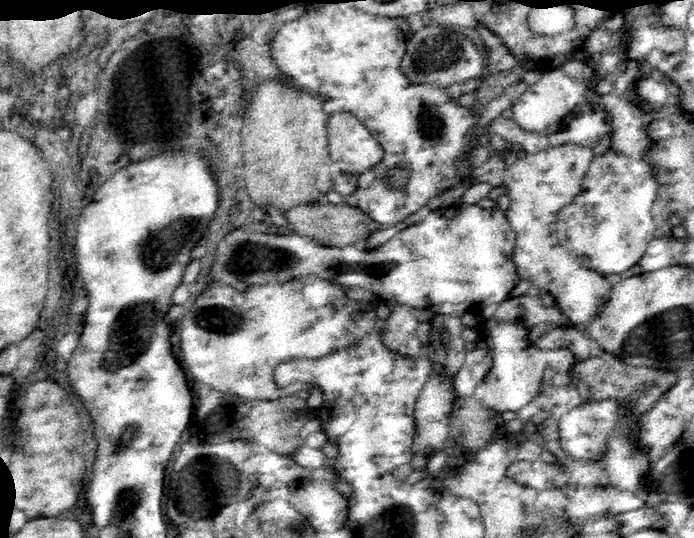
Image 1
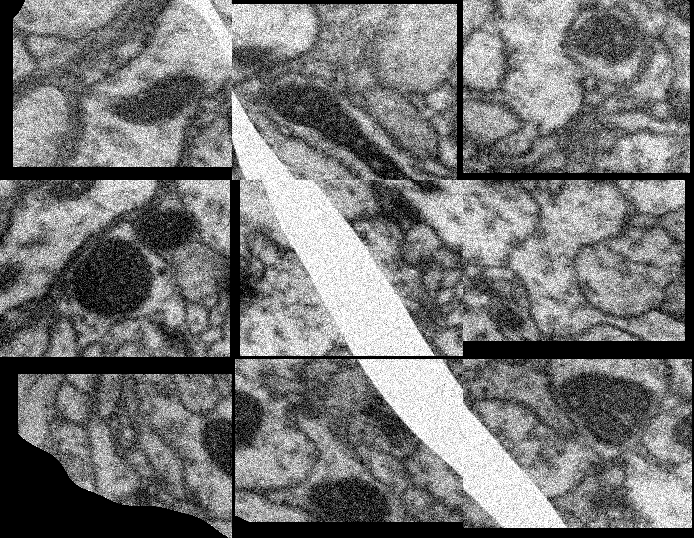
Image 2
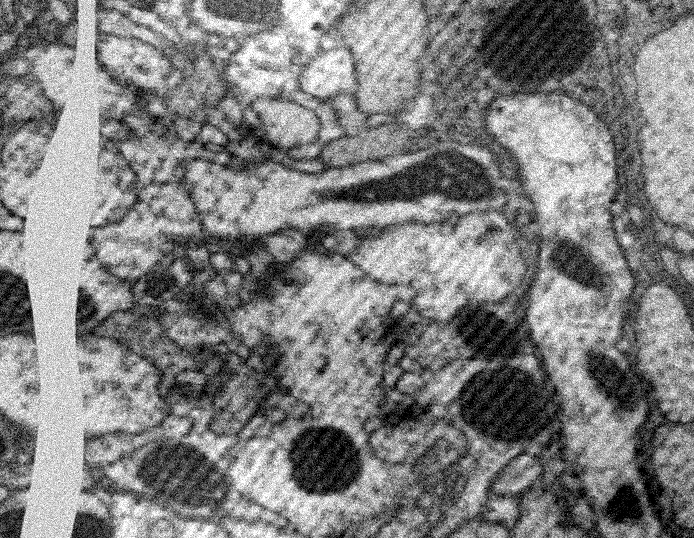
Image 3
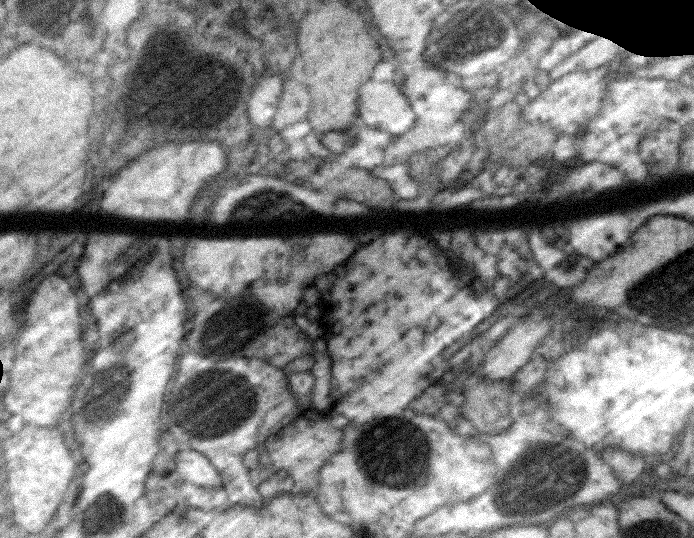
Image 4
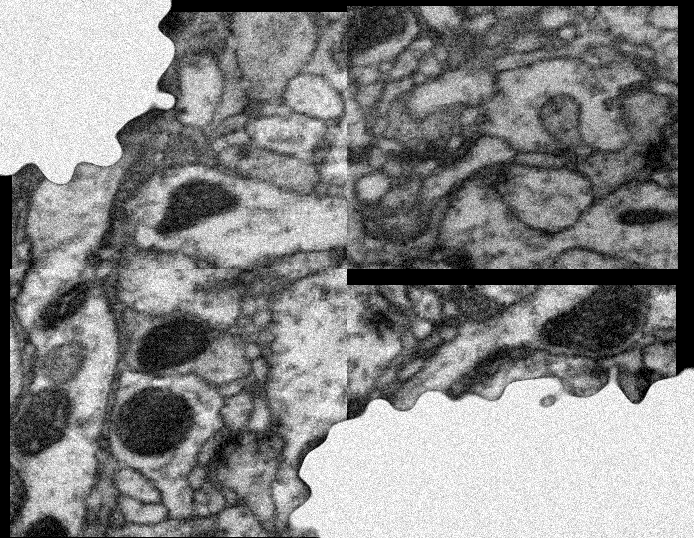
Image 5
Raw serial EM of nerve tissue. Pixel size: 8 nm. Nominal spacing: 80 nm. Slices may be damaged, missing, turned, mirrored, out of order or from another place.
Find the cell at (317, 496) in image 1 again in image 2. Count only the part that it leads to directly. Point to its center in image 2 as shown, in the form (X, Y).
(198, 395)

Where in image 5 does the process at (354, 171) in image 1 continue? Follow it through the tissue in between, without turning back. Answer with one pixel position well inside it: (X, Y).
(310, 96)

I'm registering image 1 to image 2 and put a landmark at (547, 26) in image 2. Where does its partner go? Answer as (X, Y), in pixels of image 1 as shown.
(378, 81)

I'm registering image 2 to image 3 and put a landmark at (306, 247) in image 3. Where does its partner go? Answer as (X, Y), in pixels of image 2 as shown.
(412, 228)

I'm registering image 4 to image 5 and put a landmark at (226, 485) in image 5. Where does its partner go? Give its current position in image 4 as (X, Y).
(281, 465)

